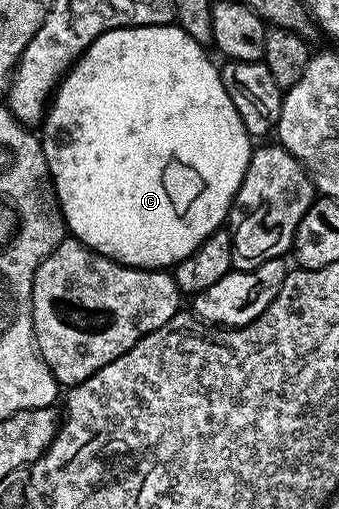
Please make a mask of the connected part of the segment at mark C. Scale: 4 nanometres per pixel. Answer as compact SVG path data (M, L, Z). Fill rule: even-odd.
M178 25L127 26L98 36L98 40L90 44L88 51L60 79L42 119L42 145L48 170L52 174L52 187L56 190L56 199L60 201L60 210L64 214L67 233L83 246L88 246L94 252L112 258L124 266L139 266L141 270L172 268L176 263L186 260L186 256L194 253L214 231L227 223L228 212L232 209L232 202L236 199L236 193L252 159L254 142L246 132L222 84L217 63L208 59L208 53L205 47L194 41Z

